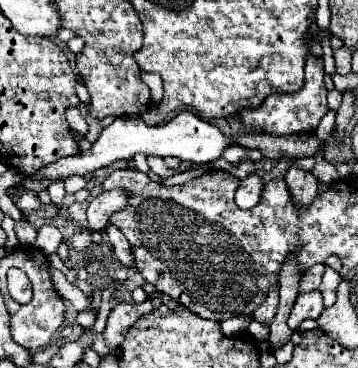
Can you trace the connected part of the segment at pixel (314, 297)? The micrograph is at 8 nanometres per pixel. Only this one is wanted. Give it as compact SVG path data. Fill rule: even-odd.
M311 290L311 292L305 292L305 294L299 294L297 300L295 300L295 306L289 314L289 328L295 330L303 320L307 318L319 318L319 314L323 312L323 298L321 298L321 292L319 290Z

